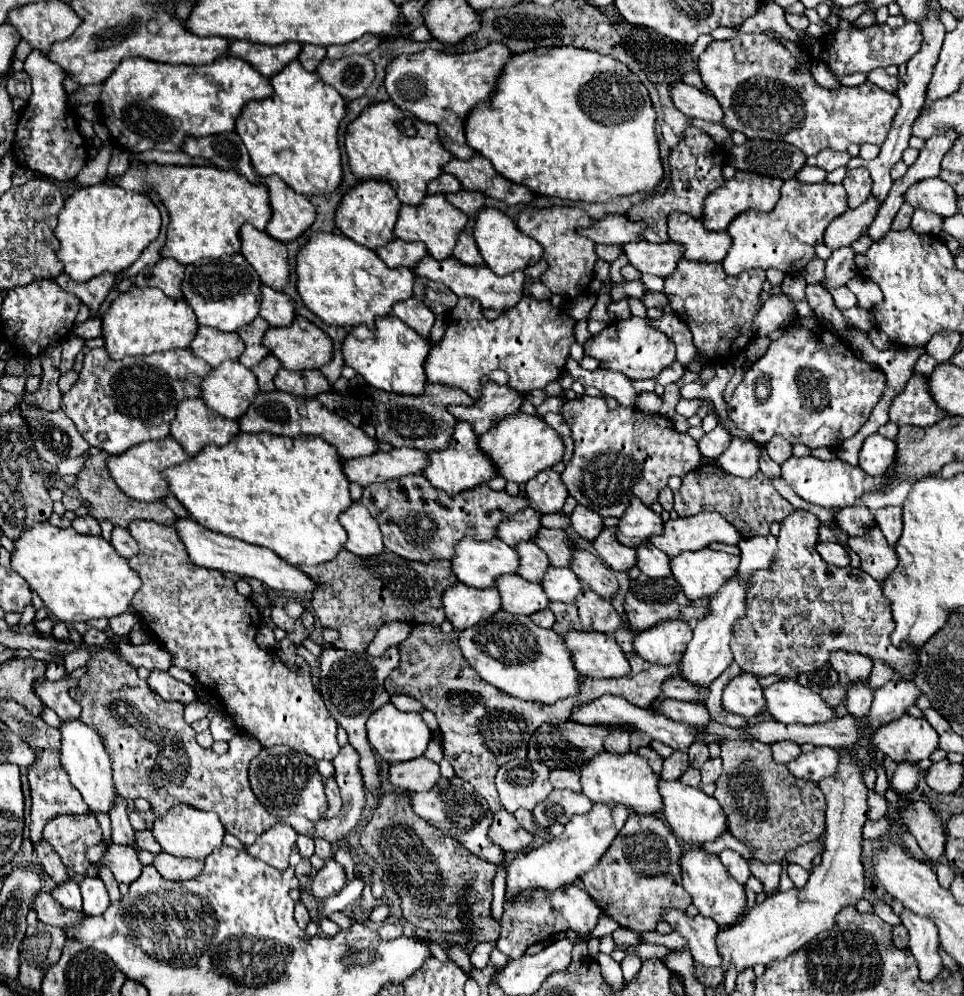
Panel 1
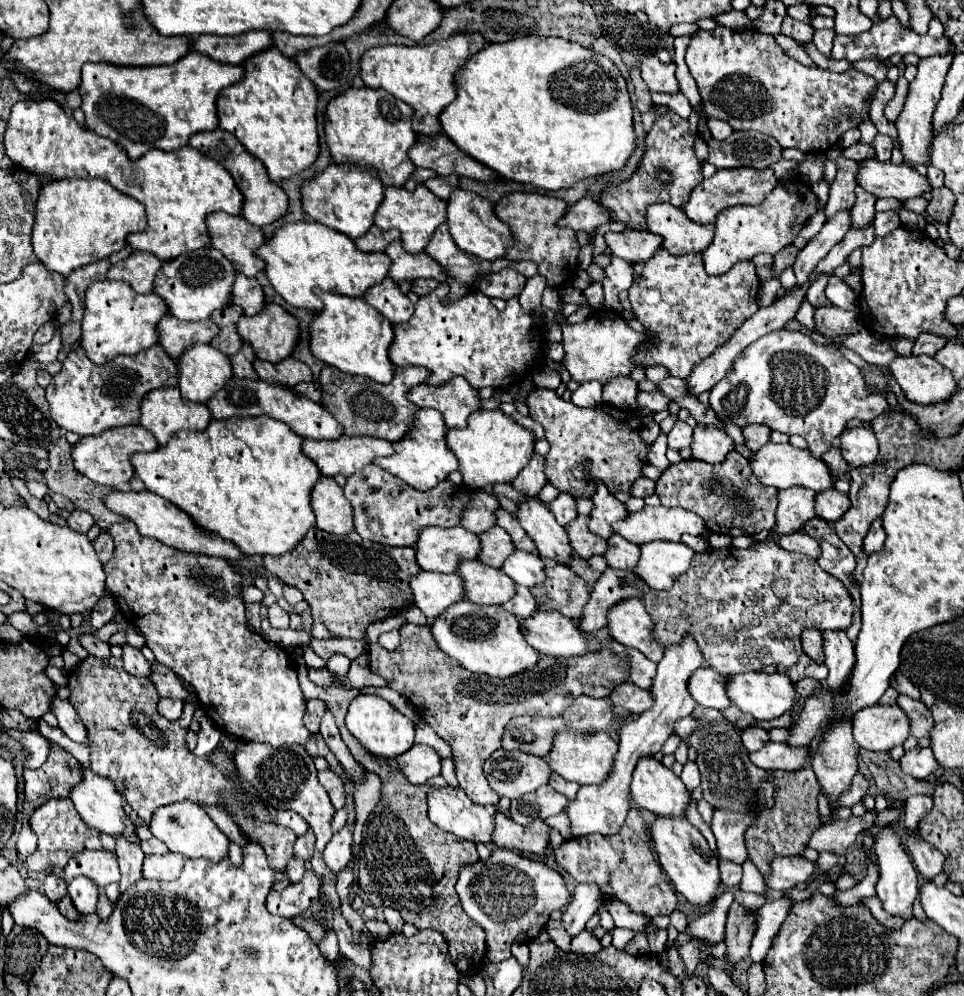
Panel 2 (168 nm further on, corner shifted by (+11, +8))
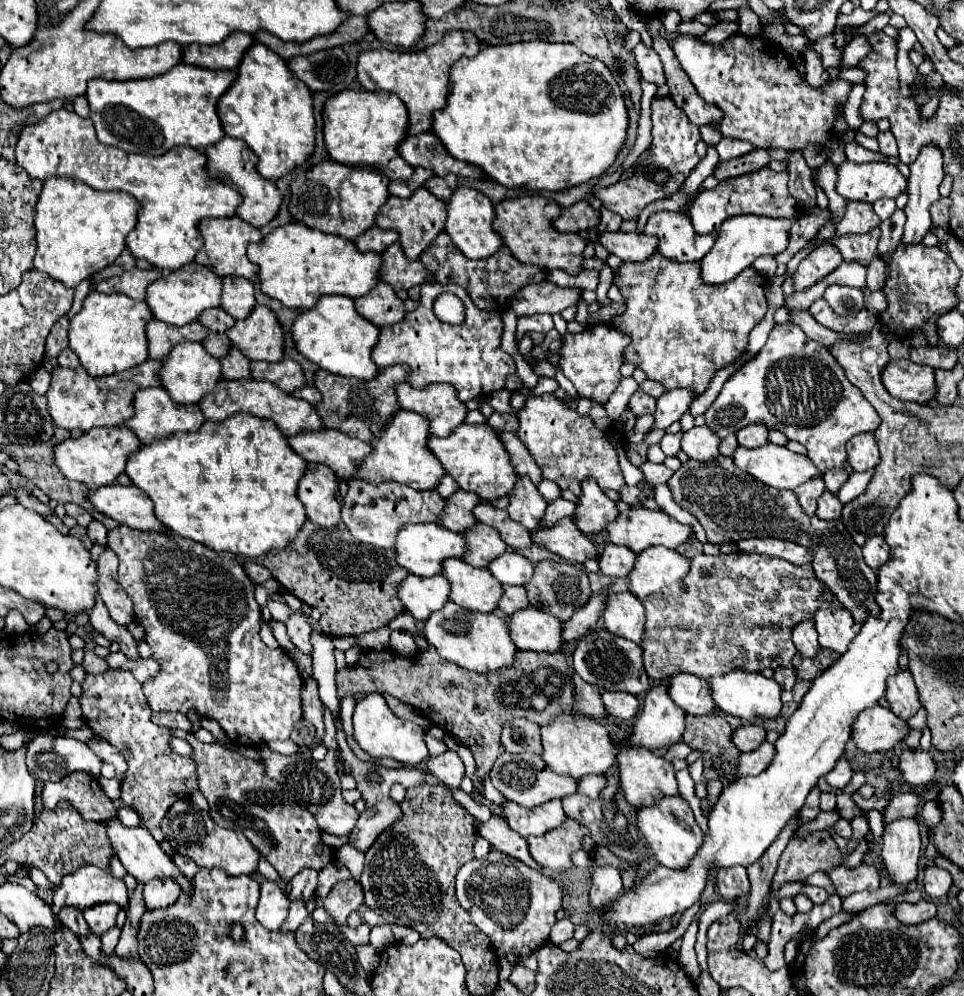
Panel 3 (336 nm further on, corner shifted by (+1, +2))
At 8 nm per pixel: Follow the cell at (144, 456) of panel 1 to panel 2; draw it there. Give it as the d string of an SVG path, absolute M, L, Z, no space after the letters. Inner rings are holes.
M123 426L123 428L111 428L103 432L103 436L85 436L79 440L79 444L73 446L73 462L77 472L93 480L95 484L103 484L107 488L117 488L129 482L135 476L135 468L131 464L131 456L135 452L151 452L159 448L157 438L143 426Z

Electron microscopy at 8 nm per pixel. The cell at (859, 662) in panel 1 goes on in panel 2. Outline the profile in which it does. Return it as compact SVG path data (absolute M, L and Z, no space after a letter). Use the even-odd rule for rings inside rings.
M807 630L801 636L803 640L803 652L817 664L823 664L825 654L823 654L823 634L819 630Z

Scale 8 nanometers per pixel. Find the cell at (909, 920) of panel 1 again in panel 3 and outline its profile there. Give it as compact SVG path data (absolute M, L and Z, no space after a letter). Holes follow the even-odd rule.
M897 818L885 824L881 856L895 884L905 886L915 880L921 856L919 822L915 818Z

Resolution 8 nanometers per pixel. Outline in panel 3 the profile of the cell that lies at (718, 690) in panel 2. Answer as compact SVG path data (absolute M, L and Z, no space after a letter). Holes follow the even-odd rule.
M675 674L667 680L667 690L669 698L687 714L709 714L717 710L713 702L709 702L709 686L705 686L703 678Z

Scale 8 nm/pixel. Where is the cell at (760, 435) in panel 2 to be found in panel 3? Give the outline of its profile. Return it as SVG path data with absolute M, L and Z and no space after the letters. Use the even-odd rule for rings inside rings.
M751 424L751 426L745 426L737 432L737 442L745 448L757 448L757 446L763 446L763 442L767 442L767 426L761 426L761 424Z

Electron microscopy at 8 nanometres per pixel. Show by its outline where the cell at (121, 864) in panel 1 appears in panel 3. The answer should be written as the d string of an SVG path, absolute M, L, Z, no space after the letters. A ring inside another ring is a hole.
M83 866L77 874L63 878L61 886L53 894L51 912L57 916L63 906L75 906L85 910L101 902L115 902L127 912L129 892L125 882L115 878L111 872L105 872L97 866Z

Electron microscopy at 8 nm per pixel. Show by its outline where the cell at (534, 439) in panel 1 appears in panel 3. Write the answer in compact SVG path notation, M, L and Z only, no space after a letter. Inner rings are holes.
M459 424L445 438L429 438L427 446L441 462L445 474L449 474L459 488L475 492L483 502L507 496L515 486L517 474L513 466L509 466L509 458L505 458L505 450L501 450L501 442L497 442L497 434L493 434L489 424Z

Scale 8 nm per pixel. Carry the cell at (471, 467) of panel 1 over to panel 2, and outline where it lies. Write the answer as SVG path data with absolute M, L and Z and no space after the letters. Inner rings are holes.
M429 408L421 410L421 412L417 412L415 426L409 432L411 436L395 442L395 454L387 456L387 458L379 458L379 460L375 460L375 464L379 464L387 472L403 478L407 484L411 484L417 490L431 490L431 488L435 488L435 484L439 484L441 480L445 480L451 472L455 472L459 468L459 462L445 440L447 430L449 428L445 426L443 416L437 410L429 410Z

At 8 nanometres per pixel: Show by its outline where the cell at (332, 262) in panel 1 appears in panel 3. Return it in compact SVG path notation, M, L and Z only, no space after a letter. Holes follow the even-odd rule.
M299 222L279 226L259 244L249 244L247 258L259 266L261 292L297 310L313 308L325 294L341 294L349 298L365 296L365 292L379 282L377 270L381 268L379 254L359 252L351 240L307 228Z

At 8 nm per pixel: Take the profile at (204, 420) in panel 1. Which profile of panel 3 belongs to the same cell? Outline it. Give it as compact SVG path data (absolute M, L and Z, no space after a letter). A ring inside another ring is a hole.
M161 388L137 390L137 394L133 398L133 408L135 408L135 414L133 414L133 418L129 418L125 422L125 426L129 430L133 430L143 444L153 442L155 438L169 436L173 432L195 432L201 426L201 422L205 420L205 418L201 418L201 410L197 410L197 406L177 406L177 402L173 402L169 398L169 394L165 394L165 390L161 390Z

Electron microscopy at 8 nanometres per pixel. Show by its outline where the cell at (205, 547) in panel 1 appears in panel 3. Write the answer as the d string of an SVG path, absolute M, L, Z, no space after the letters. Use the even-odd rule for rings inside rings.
M109 484L95 490L87 490L87 500L105 516L119 524L127 524L135 530L167 532L153 514L153 502L137 486Z

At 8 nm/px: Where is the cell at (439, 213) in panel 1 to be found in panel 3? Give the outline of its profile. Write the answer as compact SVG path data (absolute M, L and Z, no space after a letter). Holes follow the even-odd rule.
M417 188L409 198L389 196L387 202L381 206L381 210L377 212L375 224L379 228L395 230L399 234L399 244L403 248L405 258L417 260L419 254L425 250L425 246L429 246L429 242L433 242L433 238L443 232L443 228L445 228L445 206L447 204L441 202L439 198L435 198L433 194L429 194L429 190Z

